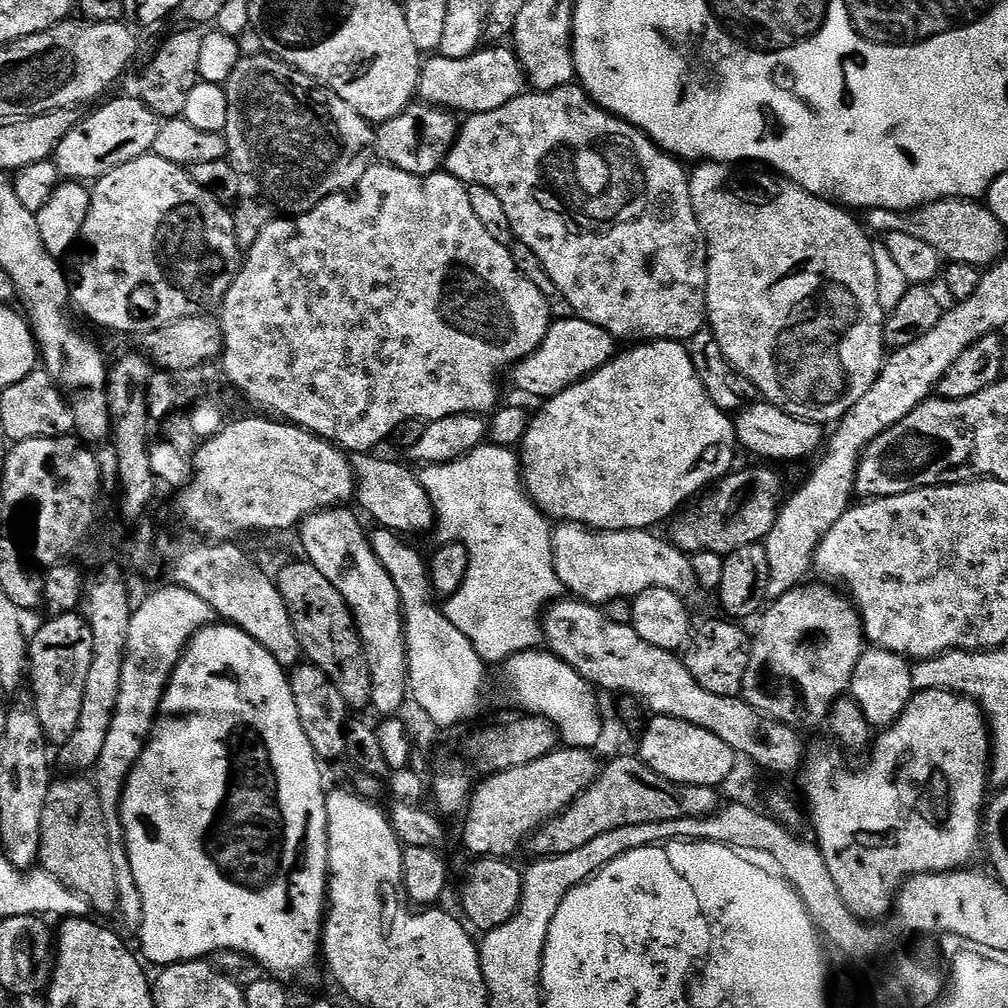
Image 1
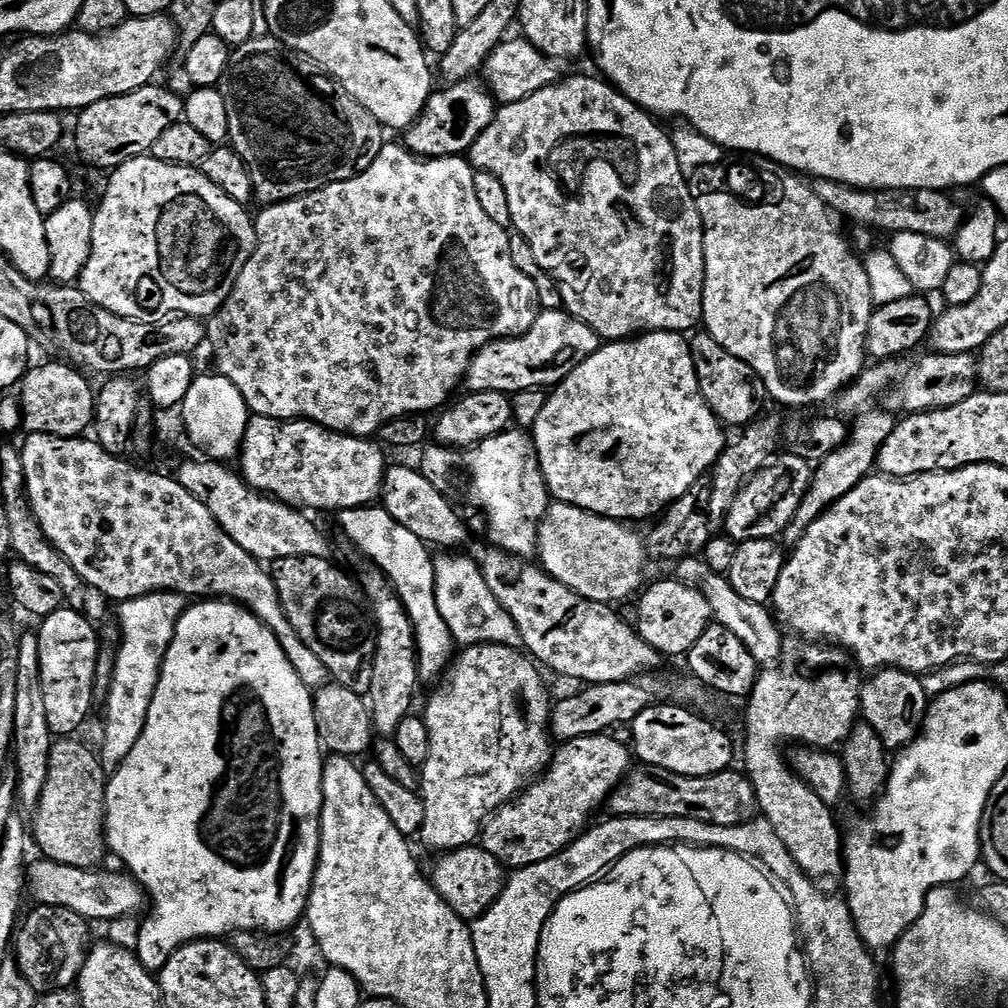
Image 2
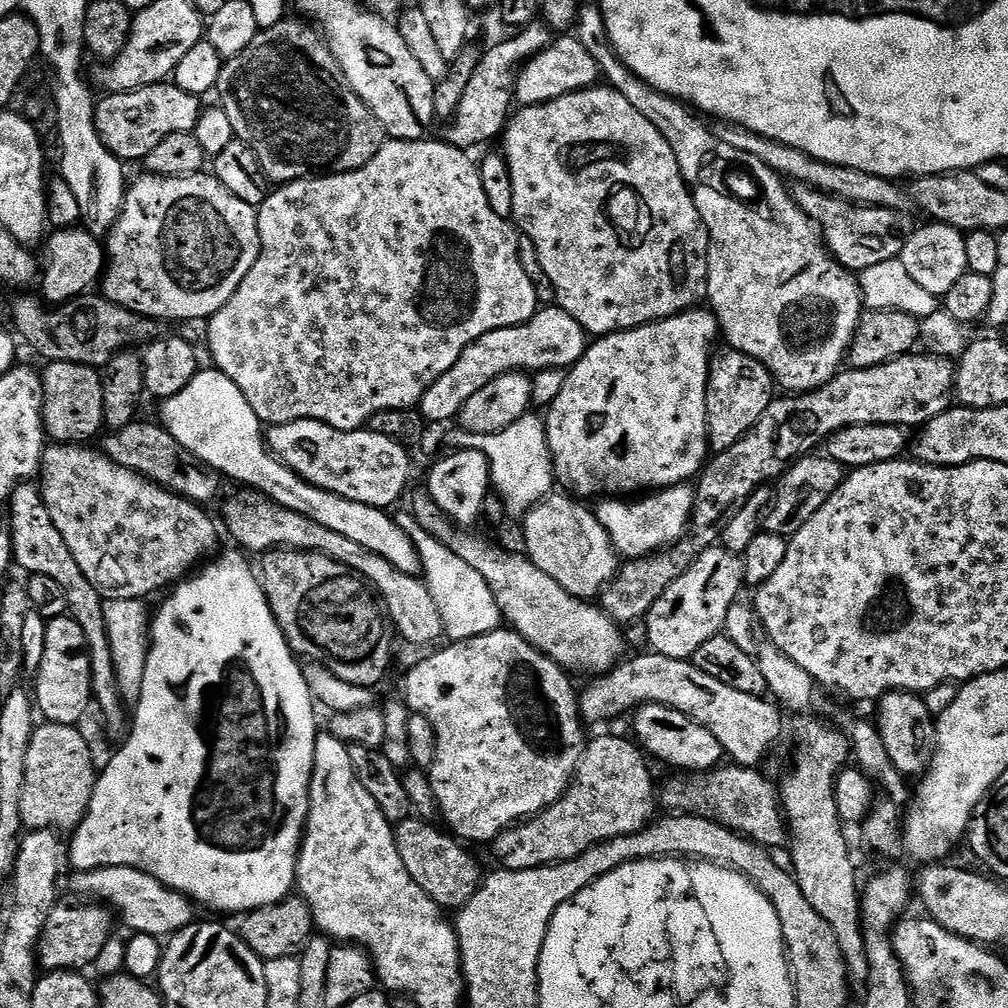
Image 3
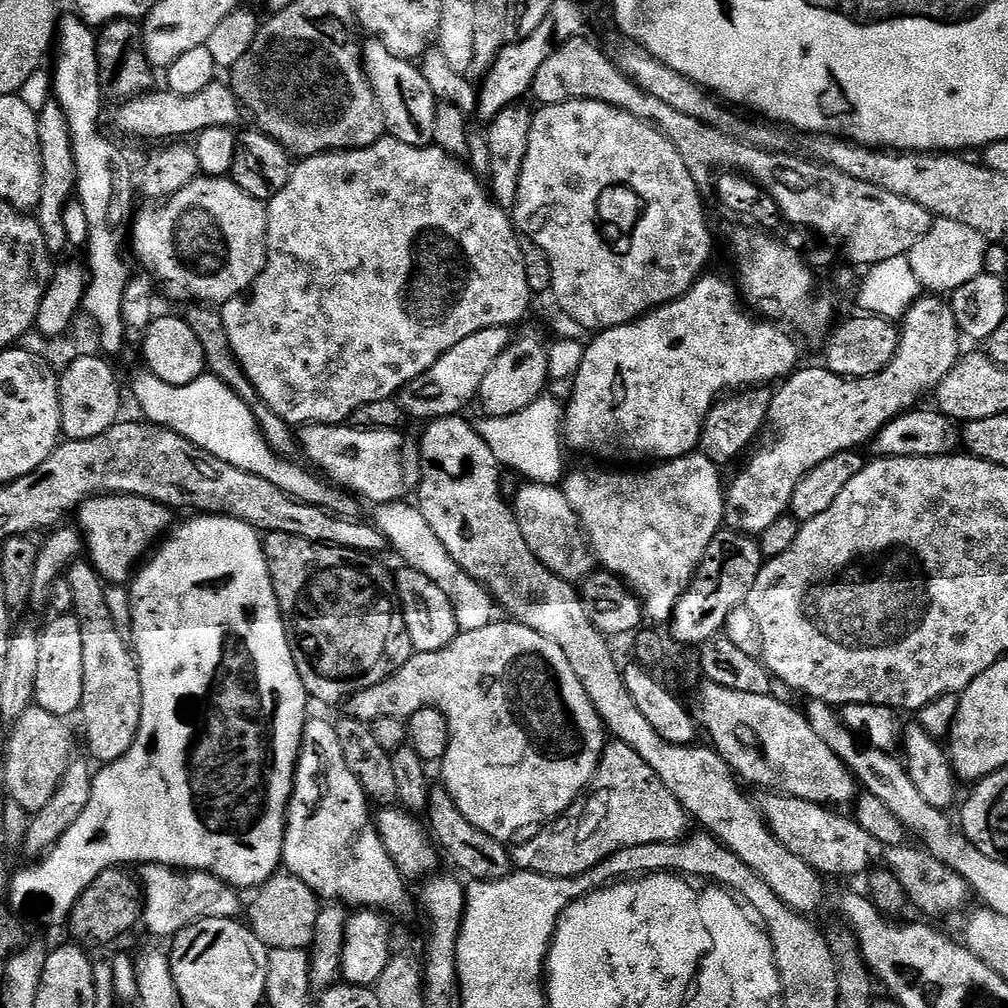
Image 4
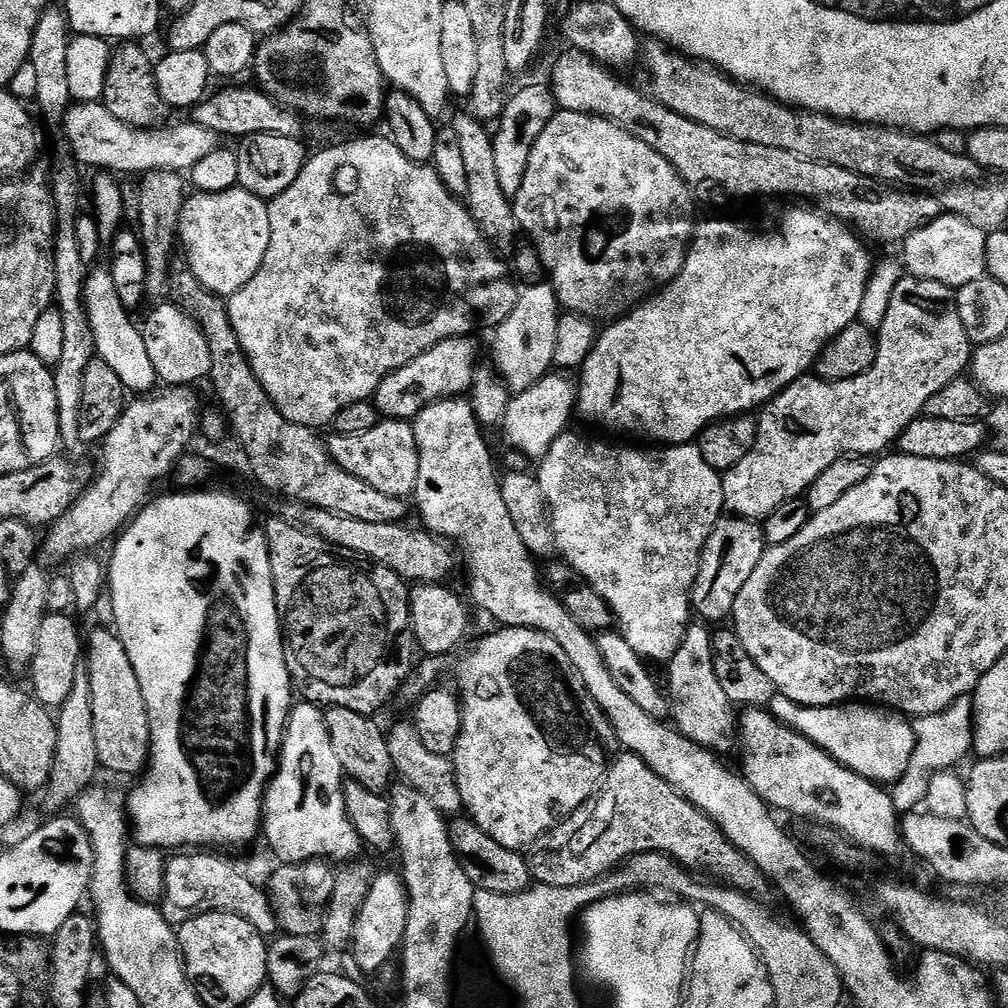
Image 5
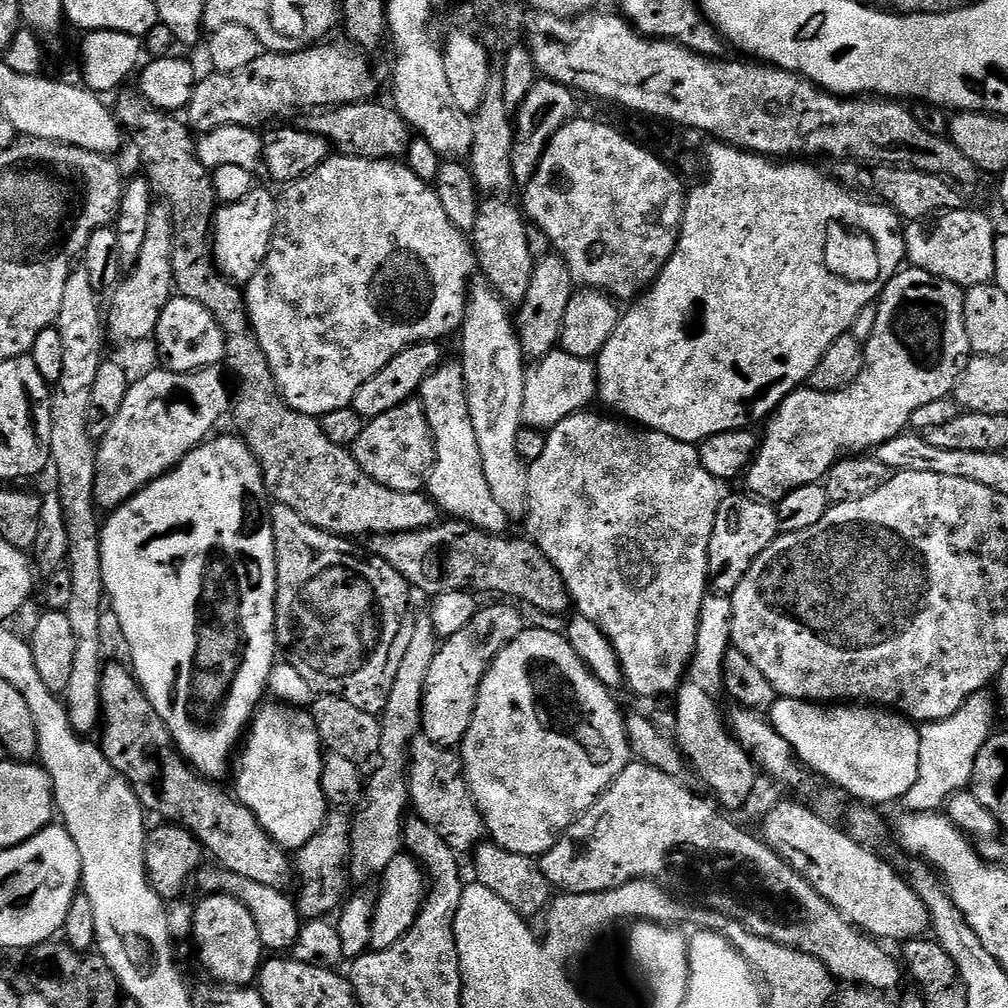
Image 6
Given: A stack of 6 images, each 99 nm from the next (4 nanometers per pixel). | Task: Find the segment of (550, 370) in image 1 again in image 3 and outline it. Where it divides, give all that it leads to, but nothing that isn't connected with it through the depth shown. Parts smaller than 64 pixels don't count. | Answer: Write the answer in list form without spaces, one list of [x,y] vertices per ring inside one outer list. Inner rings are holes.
[[[544,306],[530,317],[524,324],[499,328],[482,338],[478,338],[466,350],[462,350],[462,358],[434,382],[422,394],[418,411],[424,415],[429,425],[444,424],[447,420],[455,421],[460,415],[462,406],[482,390],[494,378],[507,372],[523,372],[535,374],[551,368],[571,369],[584,357],[590,343],[589,333],[566,310],[558,306]]]

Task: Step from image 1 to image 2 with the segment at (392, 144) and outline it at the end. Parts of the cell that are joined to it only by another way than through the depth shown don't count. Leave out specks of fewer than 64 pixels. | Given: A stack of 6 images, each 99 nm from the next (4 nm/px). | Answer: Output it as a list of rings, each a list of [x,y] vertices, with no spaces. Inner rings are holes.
[[[475,79],[464,80],[461,84],[441,87],[441,92],[440,89],[433,91],[428,97],[428,105],[422,110],[422,114],[412,123],[411,128],[403,133],[403,147],[421,160],[467,154],[496,117],[498,107],[487,87],[476,83]]]

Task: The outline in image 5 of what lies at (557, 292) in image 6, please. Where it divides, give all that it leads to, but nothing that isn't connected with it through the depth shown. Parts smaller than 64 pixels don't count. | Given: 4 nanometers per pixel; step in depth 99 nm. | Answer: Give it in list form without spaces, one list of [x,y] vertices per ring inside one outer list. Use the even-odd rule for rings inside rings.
[[[541,282],[529,284],[519,289],[514,310],[510,310],[508,317],[495,325],[496,337],[492,340],[492,354],[496,358],[494,367],[508,387],[509,393],[525,392],[530,386],[537,384],[543,376],[549,375],[554,368],[554,342],[558,342],[558,322],[562,315],[560,300],[556,297],[551,283]]]

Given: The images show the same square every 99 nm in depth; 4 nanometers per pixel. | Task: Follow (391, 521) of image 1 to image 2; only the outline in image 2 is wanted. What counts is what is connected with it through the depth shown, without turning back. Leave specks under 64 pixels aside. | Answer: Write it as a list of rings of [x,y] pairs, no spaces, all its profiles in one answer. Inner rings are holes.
[[[396,464],[387,469],[384,476],[382,507],[388,511],[390,518],[418,534],[422,542],[436,548],[456,548],[468,540],[468,528],[456,508],[439,492],[437,481],[426,478],[424,473],[415,467],[407,468],[404,464]]]

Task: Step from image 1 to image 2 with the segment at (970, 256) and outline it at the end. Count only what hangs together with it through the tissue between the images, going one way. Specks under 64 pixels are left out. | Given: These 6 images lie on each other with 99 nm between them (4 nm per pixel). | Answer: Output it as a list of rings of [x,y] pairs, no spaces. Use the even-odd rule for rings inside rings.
[[[816,180],[814,189],[818,198],[822,198],[822,202],[826,202],[826,206],[830,206],[830,210],[834,210],[849,225],[870,228],[876,234],[909,232],[948,242],[956,236],[966,219],[966,212],[942,192],[871,192],[829,180]]]

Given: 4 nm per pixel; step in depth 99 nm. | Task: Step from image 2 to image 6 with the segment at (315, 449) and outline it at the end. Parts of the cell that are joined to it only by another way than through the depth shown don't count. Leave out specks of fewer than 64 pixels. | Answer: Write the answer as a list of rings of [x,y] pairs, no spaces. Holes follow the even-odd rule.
[[[419,399],[408,400],[394,410],[386,410],[378,418],[367,421],[362,430],[362,438],[354,442],[350,449],[352,456],[382,486],[389,490],[418,492],[425,487],[428,472],[436,460],[436,447],[432,441],[432,431]]]

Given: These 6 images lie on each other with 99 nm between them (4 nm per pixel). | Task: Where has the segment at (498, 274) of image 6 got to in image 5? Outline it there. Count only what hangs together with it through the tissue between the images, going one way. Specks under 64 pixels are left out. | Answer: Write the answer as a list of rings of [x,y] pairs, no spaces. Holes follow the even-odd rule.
[[[461,114],[456,121],[451,121],[450,127],[458,134],[458,142],[462,149],[464,165],[469,186],[466,203],[468,212],[474,218],[476,225],[484,236],[497,249],[511,249],[518,240],[518,225],[514,214],[514,200],[505,194],[501,183],[498,182],[498,169],[494,159],[493,133],[488,132],[483,123],[474,117]]]

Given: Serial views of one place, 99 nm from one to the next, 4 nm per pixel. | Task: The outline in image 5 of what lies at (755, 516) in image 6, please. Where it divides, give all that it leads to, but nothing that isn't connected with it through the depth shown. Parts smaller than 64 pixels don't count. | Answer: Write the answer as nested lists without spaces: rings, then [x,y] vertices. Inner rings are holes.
[[[739,518],[721,519],[704,544],[698,578],[692,588],[692,606],[695,615],[701,621],[724,622],[731,617],[734,602],[742,586],[746,586],[750,574],[754,574],[758,562],[762,562],[765,547],[764,530],[757,521]]]

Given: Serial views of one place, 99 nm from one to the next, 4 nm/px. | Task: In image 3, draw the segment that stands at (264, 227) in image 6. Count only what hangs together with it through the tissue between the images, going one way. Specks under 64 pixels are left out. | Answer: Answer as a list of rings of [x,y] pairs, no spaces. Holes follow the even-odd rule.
[[[143,174],[127,185],[124,208],[106,237],[106,267],[102,294],[127,312],[137,312],[152,320],[207,321],[242,286],[250,266],[260,257],[258,208],[242,202],[214,174],[195,176],[153,176]]]

